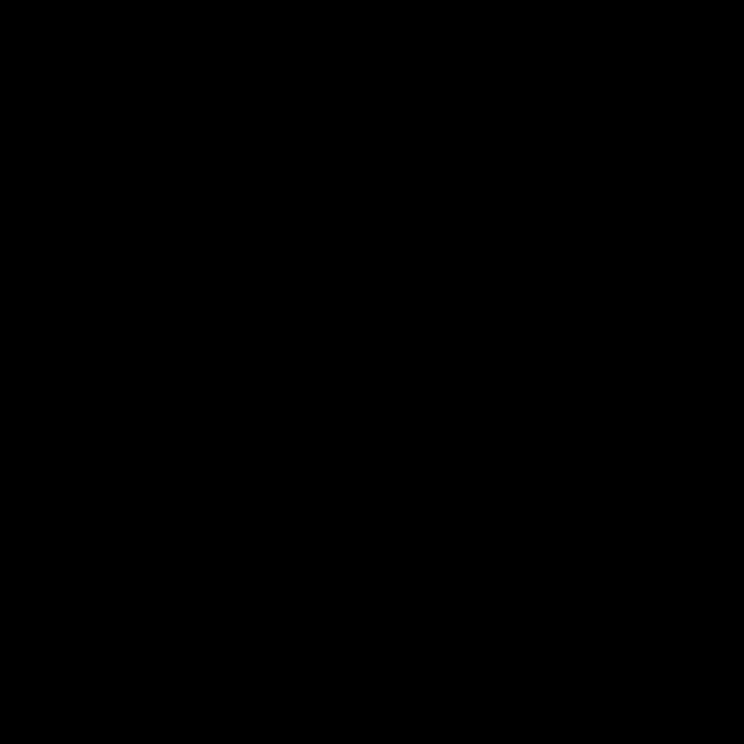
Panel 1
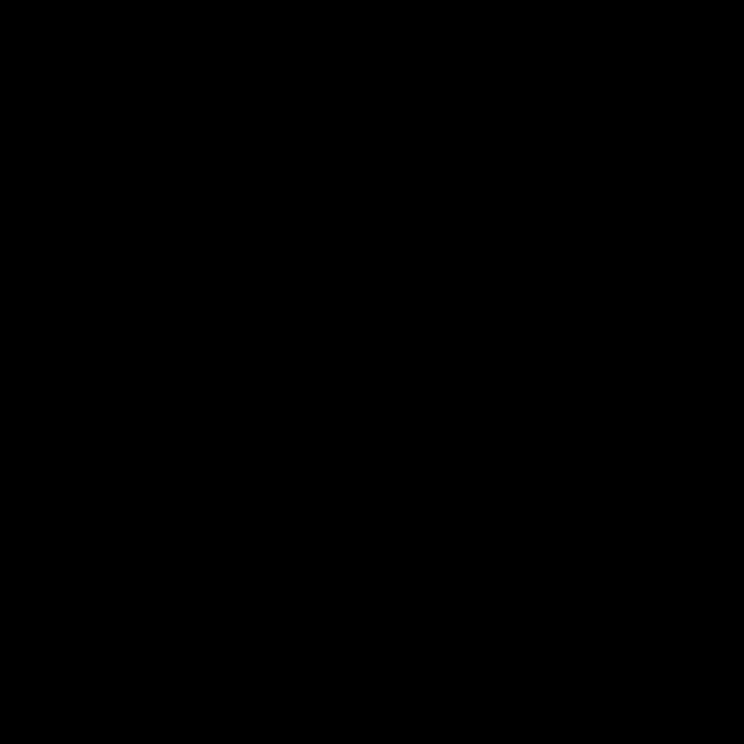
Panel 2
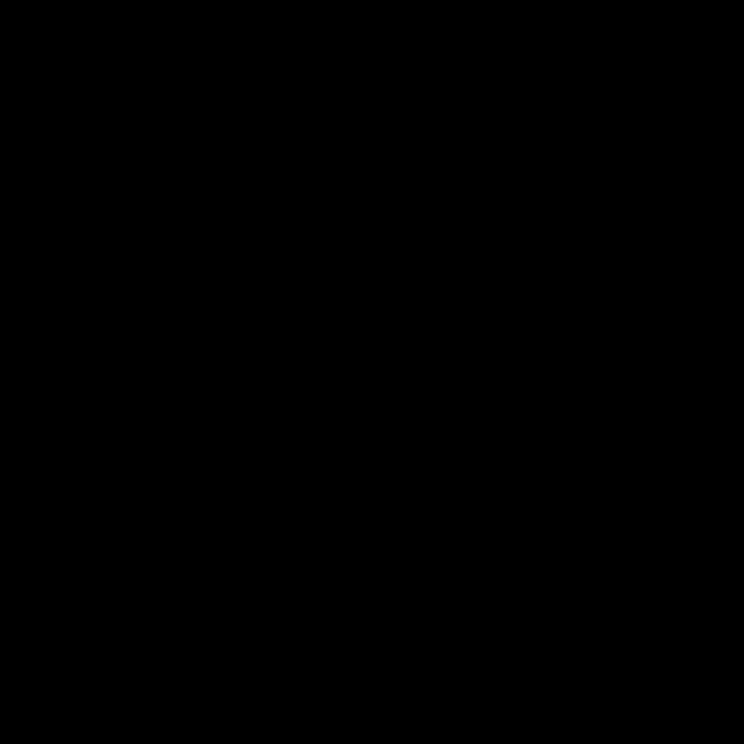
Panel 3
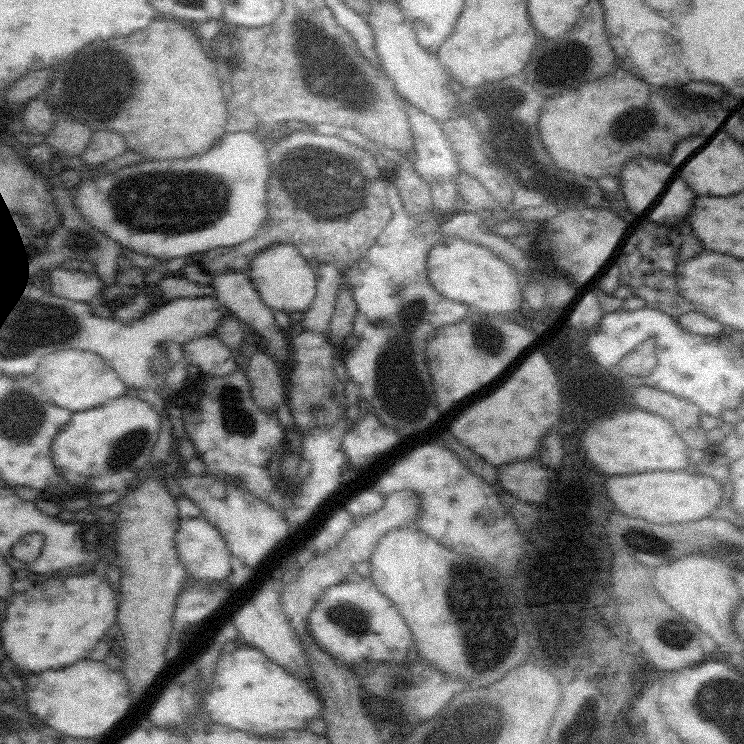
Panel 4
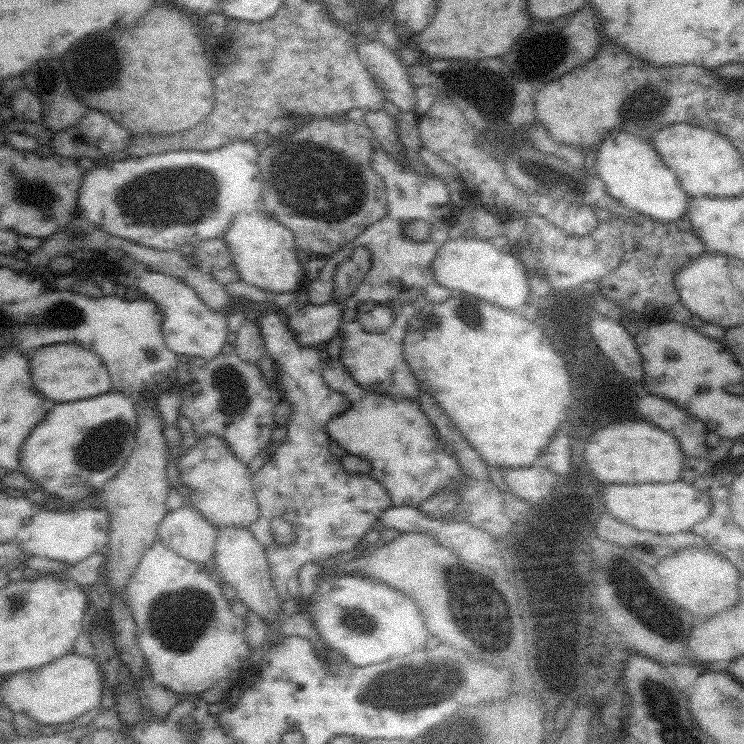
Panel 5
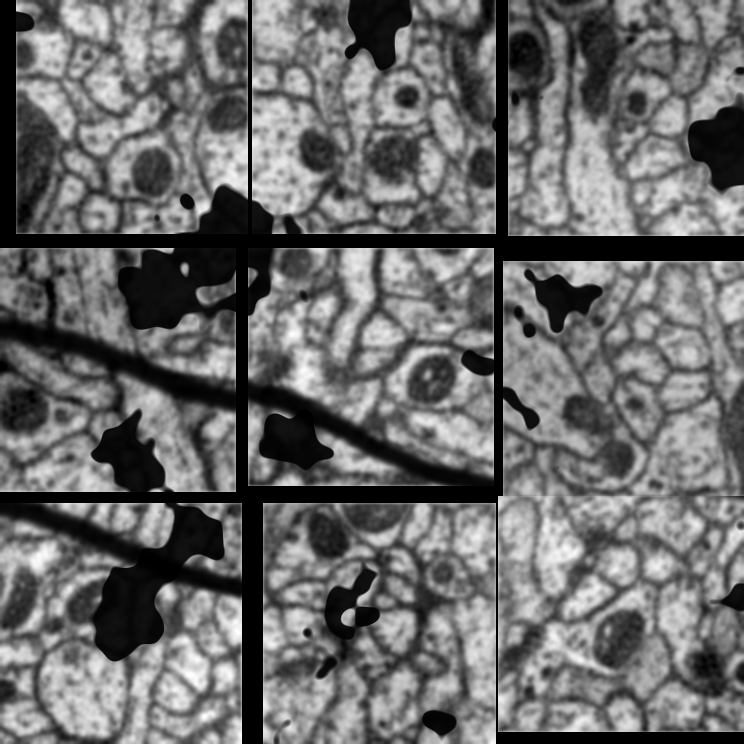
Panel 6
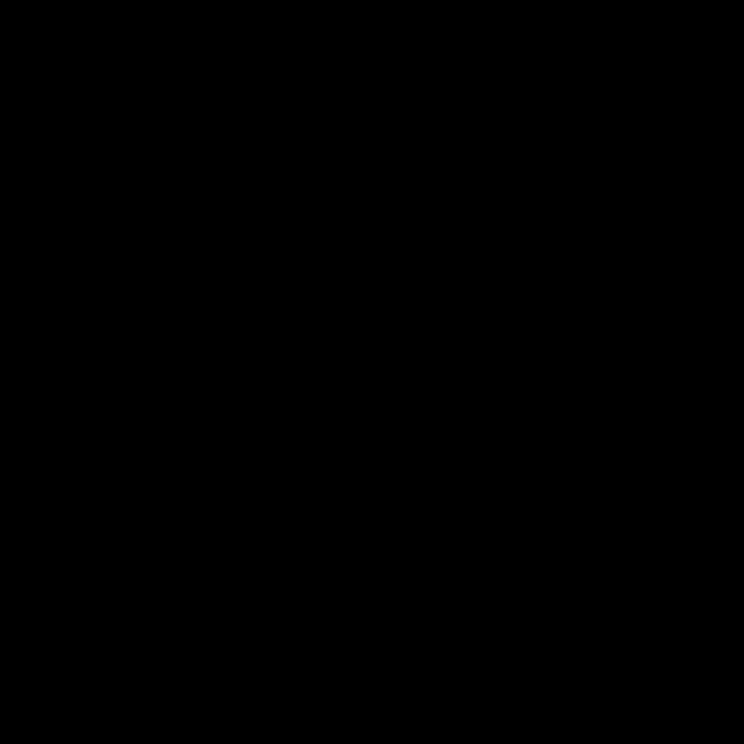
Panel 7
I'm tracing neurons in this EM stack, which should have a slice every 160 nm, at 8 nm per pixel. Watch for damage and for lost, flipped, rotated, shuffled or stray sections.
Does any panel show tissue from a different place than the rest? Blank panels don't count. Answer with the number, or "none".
6

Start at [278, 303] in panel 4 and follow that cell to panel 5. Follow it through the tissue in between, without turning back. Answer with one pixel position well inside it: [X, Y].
[264, 252]

